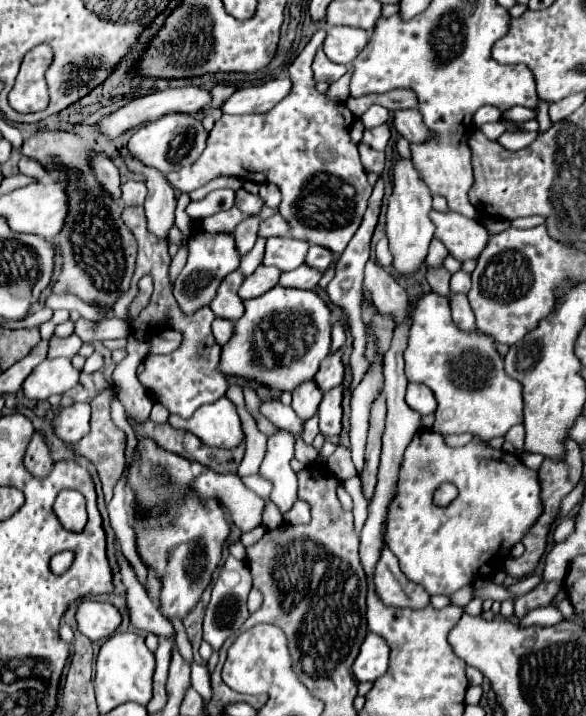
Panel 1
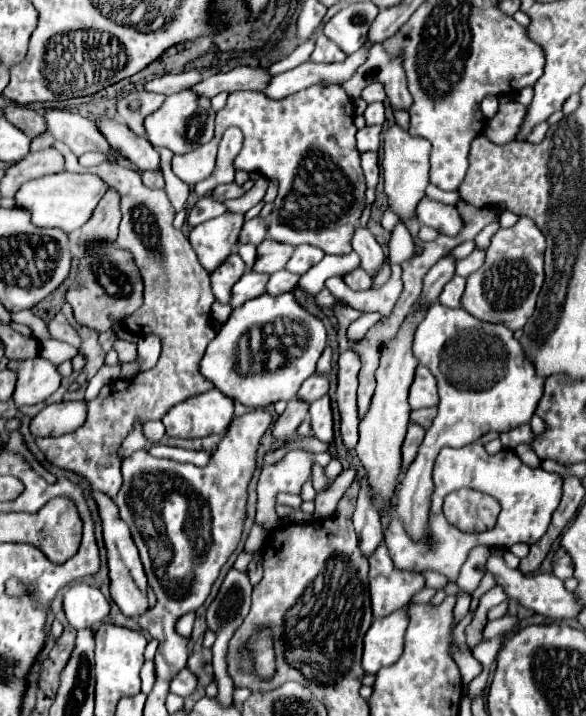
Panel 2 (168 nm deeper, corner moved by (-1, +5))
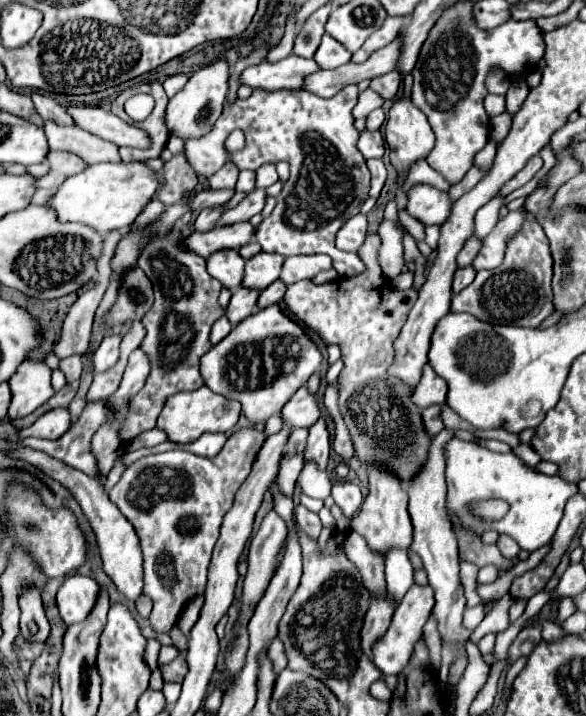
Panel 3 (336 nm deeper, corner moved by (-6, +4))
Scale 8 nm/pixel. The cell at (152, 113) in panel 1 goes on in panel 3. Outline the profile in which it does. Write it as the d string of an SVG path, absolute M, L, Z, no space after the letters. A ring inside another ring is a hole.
M289 55L275 63L263 61L257 67L247 67L241 75L241 85L247 85L251 89L263 89L263 91L299 89L303 85L303 77L315 73L317 69L319 65L313 59Z

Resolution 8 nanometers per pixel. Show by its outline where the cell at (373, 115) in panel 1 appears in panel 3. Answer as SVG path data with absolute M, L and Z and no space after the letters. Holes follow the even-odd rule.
M381 107L369 113L369 117L367 117L367 129L369 129L369 131L381 129L381 125L383 125L383 123L385 123L385 113L383 113L383 109L381 109Z

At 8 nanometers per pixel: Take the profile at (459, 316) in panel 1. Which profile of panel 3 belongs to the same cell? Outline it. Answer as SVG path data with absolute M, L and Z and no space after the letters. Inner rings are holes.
M465 267L465 269L457 269L455 271L455 279L453 279L453 295L457 295L461 289L465 289L475 277L475 269L473 267Z

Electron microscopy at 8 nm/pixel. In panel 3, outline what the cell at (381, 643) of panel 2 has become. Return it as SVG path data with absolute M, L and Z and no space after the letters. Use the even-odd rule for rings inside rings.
M415 585L405 593L399 607L395 609L391 627L387 629L387 633L383 637L379 637L373 643L373 649L371 649L371 659L381 669L383 675L389 675L389 673L397 675L397 673L403 671L403 667L407 665L407 661L411 657L415 641L423 635L423 625L425 625L425 621L427 621L427 617L431 613L431 609L433 609L433 589L429 585L427 587Z

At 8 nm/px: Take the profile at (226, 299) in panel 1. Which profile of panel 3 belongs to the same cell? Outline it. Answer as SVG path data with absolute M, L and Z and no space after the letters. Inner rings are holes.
M219 251L207 259L207 273L215 277L225 289L235 289L241 285L245 261L237 251Z

